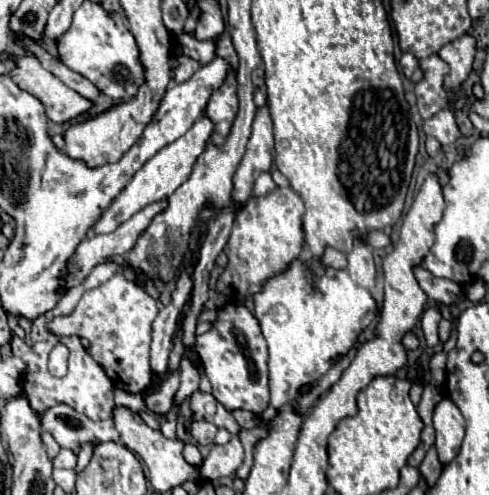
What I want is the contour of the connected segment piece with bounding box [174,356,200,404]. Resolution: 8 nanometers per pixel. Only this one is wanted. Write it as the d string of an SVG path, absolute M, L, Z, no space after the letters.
M186 356L182 358L180 376L182 376L182 382L180 382L180 388L178 388L176 396L174 396L174 400L178 404L182 404L194 390L198 390L198 384L200 384L200 372L194 368L194 364Z

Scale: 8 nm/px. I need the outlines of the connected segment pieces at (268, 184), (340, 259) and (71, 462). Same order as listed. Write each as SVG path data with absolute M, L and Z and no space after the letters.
M262 172L254 182L254 196L266 196L276 188L274 180L270 178L270 172Z
M326 248L322 254L322 264L332 268L346 268L346 256L334 248Z
M62 448L60 454L52 460L52 464L54 464L56 468L76 468L76 454L74 454L72 450Z

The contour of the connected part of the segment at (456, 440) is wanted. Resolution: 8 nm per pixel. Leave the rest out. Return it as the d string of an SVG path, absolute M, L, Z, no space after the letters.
M444 398L434 408L434 428L436 428L436 448L442 464L456 458L464 440L464 416L450 398Z

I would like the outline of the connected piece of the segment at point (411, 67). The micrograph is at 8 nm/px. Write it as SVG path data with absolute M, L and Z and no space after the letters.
M404 54L404 56L400 58L400 66L402 66L404 76L406 76L406 78L410 78L410 76L412 76L412 72L418 68L418 58L416 58L414 54Z

